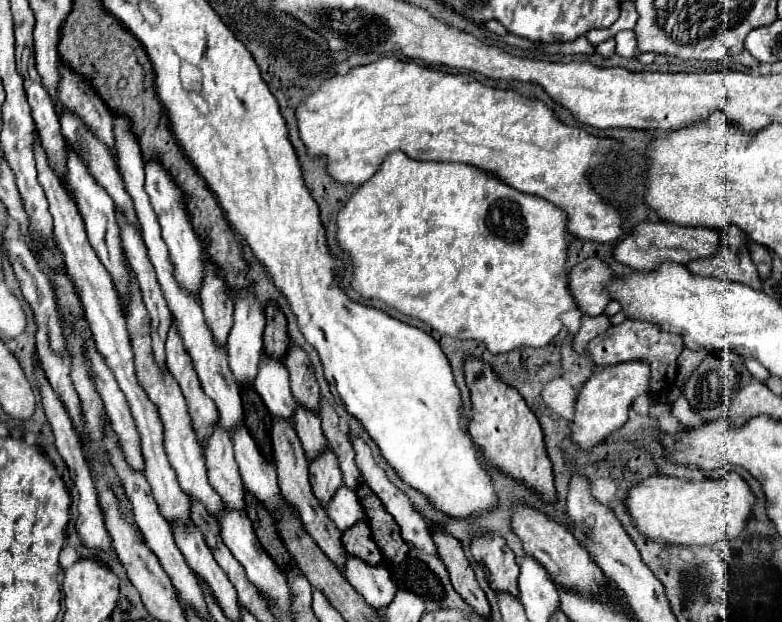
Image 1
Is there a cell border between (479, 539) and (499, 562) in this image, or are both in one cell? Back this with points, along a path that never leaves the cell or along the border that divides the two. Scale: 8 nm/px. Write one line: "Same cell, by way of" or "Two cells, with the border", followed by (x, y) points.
Same cell, by way of (492, 550)

